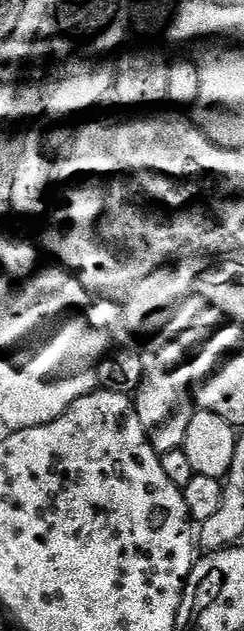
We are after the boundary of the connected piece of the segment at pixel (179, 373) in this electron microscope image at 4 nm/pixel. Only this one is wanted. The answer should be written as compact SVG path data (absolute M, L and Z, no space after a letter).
M164 343L153 361L147 362L144 382L139 393L135 394L134 404L142 427L148 432L148 441L158 454L174 453L183 450L186 433L190 431L194 412L194 381L188 357L180 343Z

